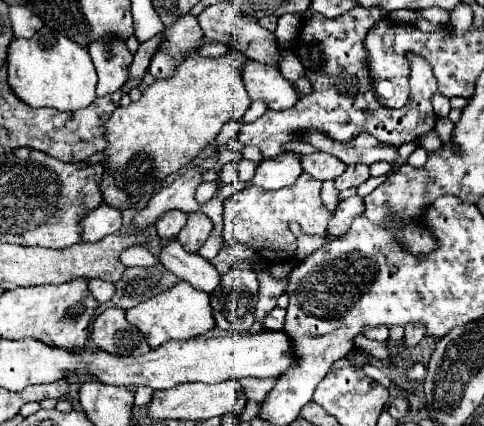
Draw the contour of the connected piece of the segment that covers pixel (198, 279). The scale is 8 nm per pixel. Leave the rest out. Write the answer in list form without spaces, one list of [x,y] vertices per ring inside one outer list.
[[[171,241],[159,253],[159,259],[167,271],[171,271],[179,279],[189,281],[191,287],[199,291],[213,293],[215,287],[219,285],[217,269],[209,261],[205,261],[201,255],[187,253],[177,241]]]

